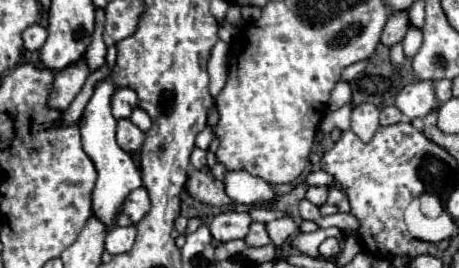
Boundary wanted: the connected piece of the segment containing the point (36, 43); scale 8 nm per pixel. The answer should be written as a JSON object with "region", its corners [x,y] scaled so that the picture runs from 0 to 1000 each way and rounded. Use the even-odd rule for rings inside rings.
{"region":[[[68,93],[50,123],[50,183],[54,190],[85,190],[102,146],[102,108],[89,93]]]}

